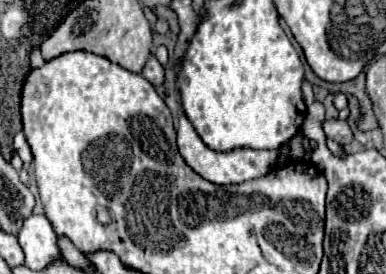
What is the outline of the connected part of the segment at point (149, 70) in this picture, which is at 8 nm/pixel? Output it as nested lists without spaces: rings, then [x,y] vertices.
[[[150,54],[148,62],[146,62],[144,70],[142,70],[142,76],[144,76],[150,84],[154,84],[154,86],[160,86],[160,84],[164,82],[164,68],[162,68],[162,64],[156,60],[154,54]]]

